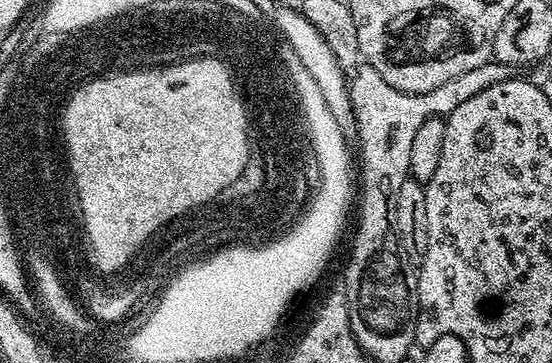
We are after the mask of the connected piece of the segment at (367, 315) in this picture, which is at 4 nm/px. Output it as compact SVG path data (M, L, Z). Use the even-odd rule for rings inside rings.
M482 61L475 69L467 69L467 73L451 77L451 81L444 82L425 95L408 95L387 85L387 81L383 81L383 77L379 77L379 73L368 65L358 66L352 72L351 82L348 84L349 100L355 113L359 148L361 147L359 211L369 211L373 213L373 217L385 211L385 231L381 231L381 235L373 235L373 239L381 239L381 243L373 243L369 259L361 259L361 271L357 271L357 279L343 279L343 294L345 302L349 304L349 324L353 335L358 331L365 331L367 327L377 327L377 323L389 323L389 327L395 325L393 329L389 329L389 333L395 336L401 335L401 331L415 333L414 296L411 293L403 293L403 297L407 298L401 301L401 319L399 307L383 297L391 297L391 293L387 293L387 283L393 283L403 291L411 291L410 280L401 272L401 259L397 256L399 244L391 200L409 170L411 141L415 139L419 125L424 119L448 116L460 103L475 97L475 93L483 93L483 89L499 85L504 79L510 78L510 75L510 64ZM357 323L365 323L365 327L357 327Z

